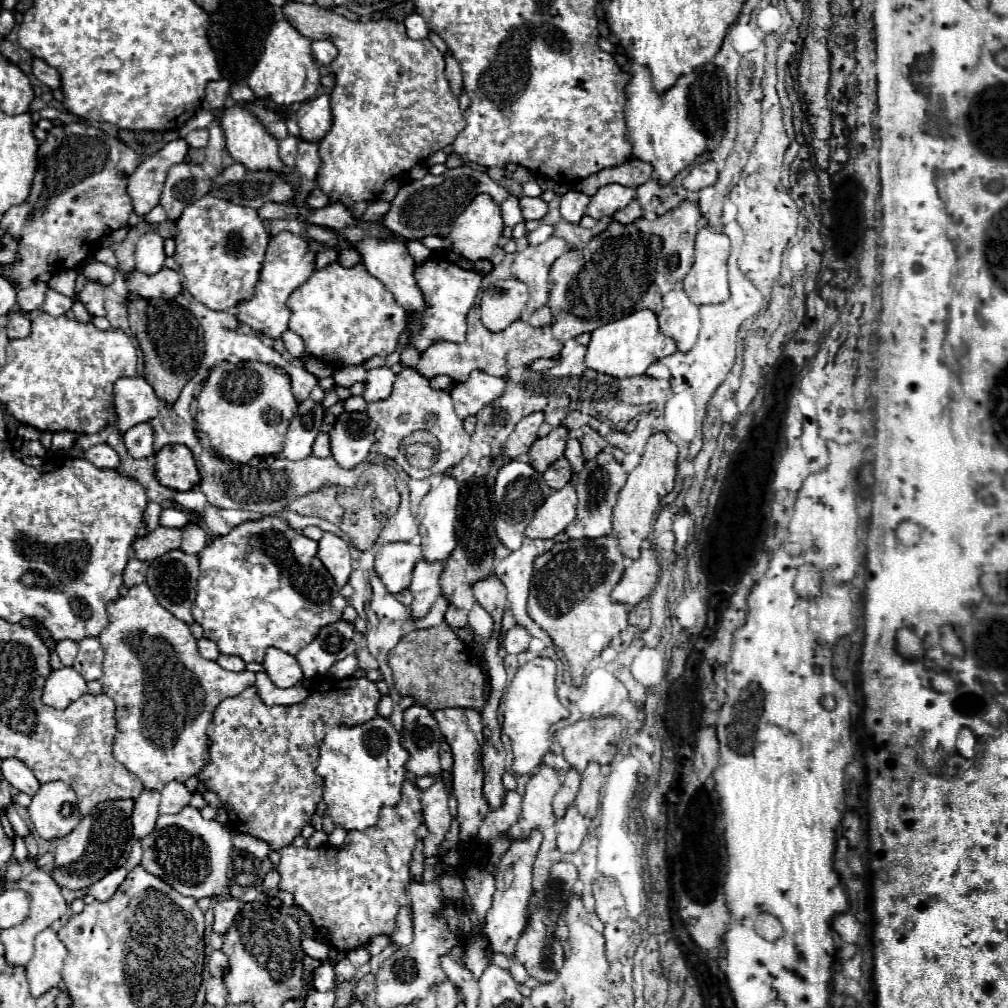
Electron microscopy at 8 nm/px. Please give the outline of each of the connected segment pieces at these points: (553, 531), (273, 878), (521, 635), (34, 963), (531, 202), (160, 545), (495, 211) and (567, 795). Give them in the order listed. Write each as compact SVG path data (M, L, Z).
M568 483L560 491L554 491L544 505L536 511L534 519L526 527L526 537L530 539L554 539L558 533L562 533L576 517L576 491Z
M272 869L270 873L266 873L264 881L262 881L262 889L266 895L276 897L278 895L278 881L280 881L280 873L276 869Z
M514 625L512 629L508 629L504 633L504 641L502 641L502 647L506 649L506 653L522 653L528 649L528 643L530 643L530 633L526 631L526 627L522 625Z
M44 929L36 937L36 953L28 961L28 983L30 983L30 993L34 997L40 997L52 987L58 987L62 977L62 965L68 955L68 949L62 945L54 929Z
M522 197L520 199L520 209L524 219L542 219L548 213L548 203L542 197Z
M156 527L144 539L138 539L134 543L134 553L136 553L136 559L140 561L154 561L172 549L180 549L180 541L182 541L180 529Z
M486 193L476 195L464 213L454 221L448 235L452 249L470 261L490 259L502 235L504 219L500 205Z
M570 769L566 773L566 779L564 779L560 791L554 797L554 815L556 817L562 817L564 811L574 803L578 787L580 787L580 773L576 769Z

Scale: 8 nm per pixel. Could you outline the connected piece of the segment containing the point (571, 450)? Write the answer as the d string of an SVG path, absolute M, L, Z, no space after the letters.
M568 439L564 457L570 461L570 465L572 465L572 469L574 469L576 473L582 471L582 467L584 467L584 457L582 457L582 449L580 449L578 439Z

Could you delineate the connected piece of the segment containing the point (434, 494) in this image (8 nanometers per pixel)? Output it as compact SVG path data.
M442 475L438 489L428 491L428 495L422 499L422 503L418 507L416 519L418 519L418 527L420 527L420 535L422 535L422 553L426 559L446 561L448 555L452 553L452 549L456 547L454 525L456 525L458 493L460 493L460 483L450 475Z

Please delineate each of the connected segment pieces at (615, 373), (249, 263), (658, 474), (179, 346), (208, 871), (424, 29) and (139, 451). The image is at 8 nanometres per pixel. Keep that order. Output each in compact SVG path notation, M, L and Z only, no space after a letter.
M642 309L592 331L586 353L586 367L612 377L634 377L644 375L654 361L672 355L676 349L676 341L660 331L658 317L650 309Z
M206 195L198 203L188 205L176 221L174 261L180 265L192 297L208 309L224 311L252 297L268 239L270 235L254 209Z
M654 433L648 439L646 451L642 453L638 467L628 475L626 485L618 493L618 501L614 507L614 531L612 533L620 539L620 551L630 559L640 557L642 543L654 527L660 499L674 489L676 459L678 459L678 447L666 437L666 433Z
M136 299L128 303L128 313L132 333L144 353L144 377L166 405L174 405L182 387L196 375L198 363L202 359L202 329L196 317L182 309L176 301Z
M186 805L176 815L160 815L152 833L142 839L142 849L144 869L164 879L178 893L194 899L224 895L232 851L230 831L216 821L202 819L198 809Z
M418 13L406 17L404 25L406 25L408 37L412 37L412 39L426 39L428 37L428 25L426 25L426 21Z
M140 423L124 433L124 445L134 459L146 459L154 455L152 443L154 443L154 435L148 423Z

